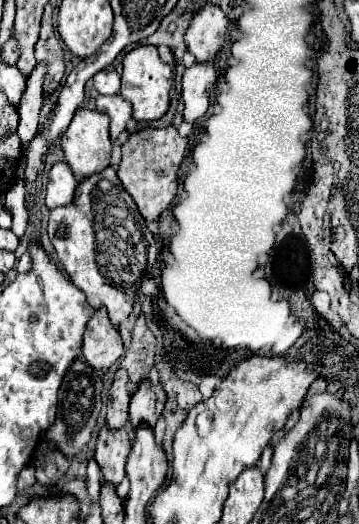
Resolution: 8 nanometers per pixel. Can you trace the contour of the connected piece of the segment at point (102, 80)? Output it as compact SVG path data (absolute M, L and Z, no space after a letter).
M139 45L123 57L121 77L113 69L103 69L103 71L95 73L93 85L101 95L115 95L121 87L121 95L127 101L131 101L131 105L133 105L133 119L153 121L153 119L159 119L169 109L171 87L173 87L173 69L165 61L161 61L155 45Z

